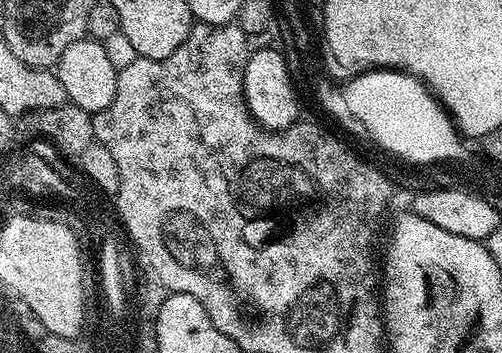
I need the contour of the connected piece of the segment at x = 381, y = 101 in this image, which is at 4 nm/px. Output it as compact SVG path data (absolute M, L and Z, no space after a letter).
M364 71L361 77L353 76L348 84L352 87L348 101L352 101L352 109L360 113L364 124L372 129L376 137L396 152L407 154L407 158L427 161L431 158L450 157L459 153L456 141L461 137L451 116L446 112L439 100L417 78L404 71Z

